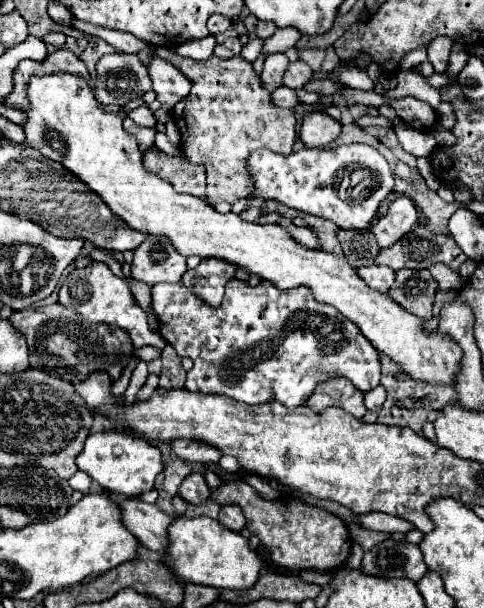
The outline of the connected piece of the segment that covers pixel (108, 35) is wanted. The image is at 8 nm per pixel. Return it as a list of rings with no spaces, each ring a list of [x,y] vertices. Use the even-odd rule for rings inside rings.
[[[74,16],[72,17],[71,23],[75,29],[79,29],[79,31],[83,31],[83,33],[87,33],[87,35],[101,37],[103,41],[107,41],[109,45],[113,45],[113,47],[119,49],[119,51],[125,51],[125,53],[137,53],[137,51],[141,51],[141,49],[149,49],[149,51],[151,51],[151,47],[149,47],[145,41],[137,39],[137,37],[131,35],[131,33],[115,31],[115,29],[109,29],[109,27],[99,27],[99,25],[93,25],[93,23],[85,23],[85,21],[79,21],[79,19]]]

